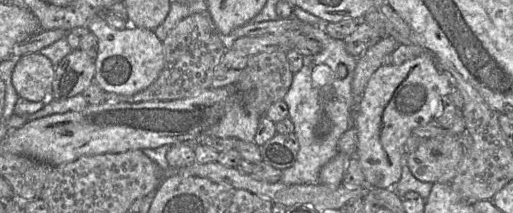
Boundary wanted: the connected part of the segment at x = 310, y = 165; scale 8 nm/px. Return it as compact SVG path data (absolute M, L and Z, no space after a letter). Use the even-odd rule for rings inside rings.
M304 23L299 31L318 41L321 44L321 50L317 54L303 56L303 66L301 70L293 74L292 84L283 98L288 106L288 118L294 124L299 151L296 162L283 170L280 181L288 185L320 184L321 168L338 153L337 144L340 136L352 127L352 80L358 58L347 52L344 40L330 37L323 28ZM321 64L327 65L330 70L328 81L323 86L316 84L311 77L314 66ZM324 108L329 119L329 133L325 136L317 136L316 127L325 116Z

